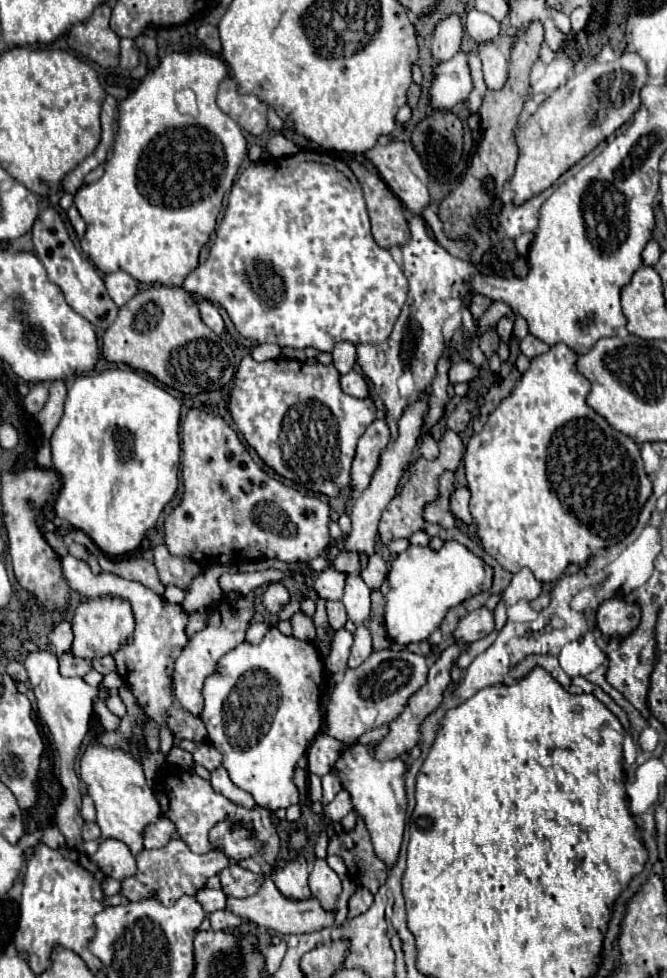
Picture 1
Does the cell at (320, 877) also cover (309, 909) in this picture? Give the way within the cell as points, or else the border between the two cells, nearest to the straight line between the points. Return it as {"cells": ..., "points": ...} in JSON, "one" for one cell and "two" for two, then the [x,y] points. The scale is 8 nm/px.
{"cells":"two","points":[[312,897],[315,897],[317,900],[319,900],[321,906],[325,910],[331,911],[335,909]]}

